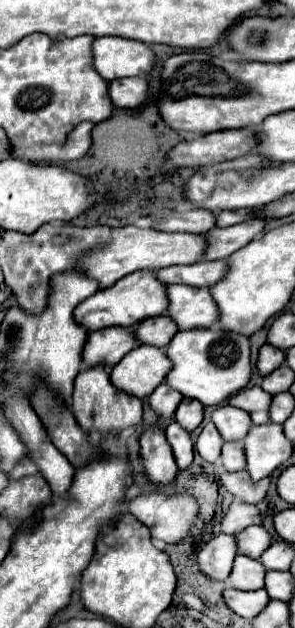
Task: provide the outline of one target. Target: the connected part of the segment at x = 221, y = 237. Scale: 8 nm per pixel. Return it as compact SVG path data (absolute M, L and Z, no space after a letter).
M249 218L247 222L229 226L229 228L213 228L213 232L209 232L209 248L205 258L207 260L217 260L217 258L227 258L231 256L235 250L247 246L255 236L259 236L265 228L265 220L257 220L257 218Z

